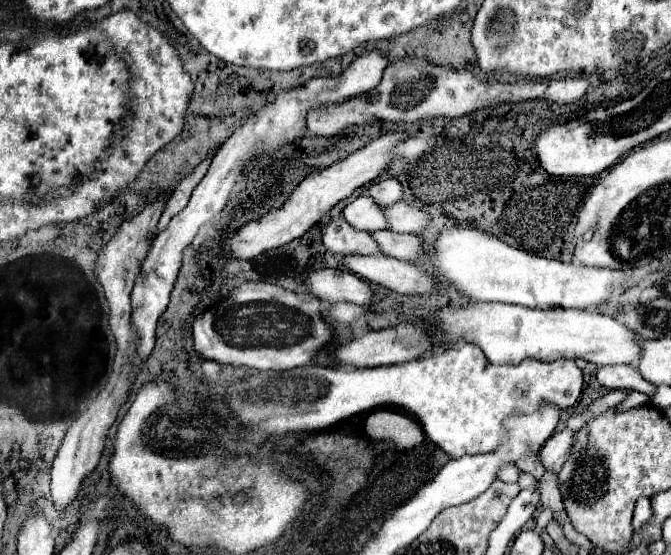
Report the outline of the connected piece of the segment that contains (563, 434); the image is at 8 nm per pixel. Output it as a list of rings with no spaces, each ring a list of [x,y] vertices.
[[[562,429],[562,431],[556,431],[548,443],[544,445],[544,449],[540,451],[540,463],[546,467],[546,469],[554,469],[556,473],[562,469],[564,461],[568,459],[568,453],[572,449],[576,441],[576,431],[572,429]]]

